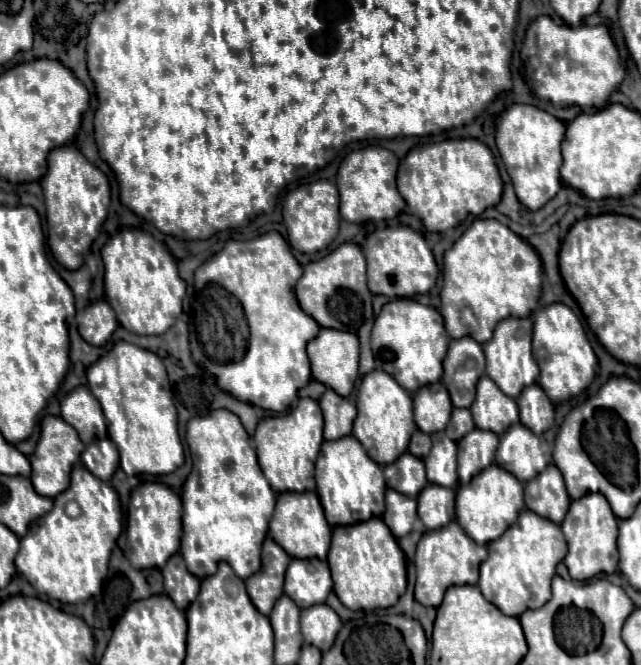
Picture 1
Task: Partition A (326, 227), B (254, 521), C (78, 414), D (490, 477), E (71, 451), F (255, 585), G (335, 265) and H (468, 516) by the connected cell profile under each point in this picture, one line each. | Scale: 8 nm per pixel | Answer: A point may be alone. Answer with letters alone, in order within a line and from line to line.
A
B
C
D H
E
F
G

